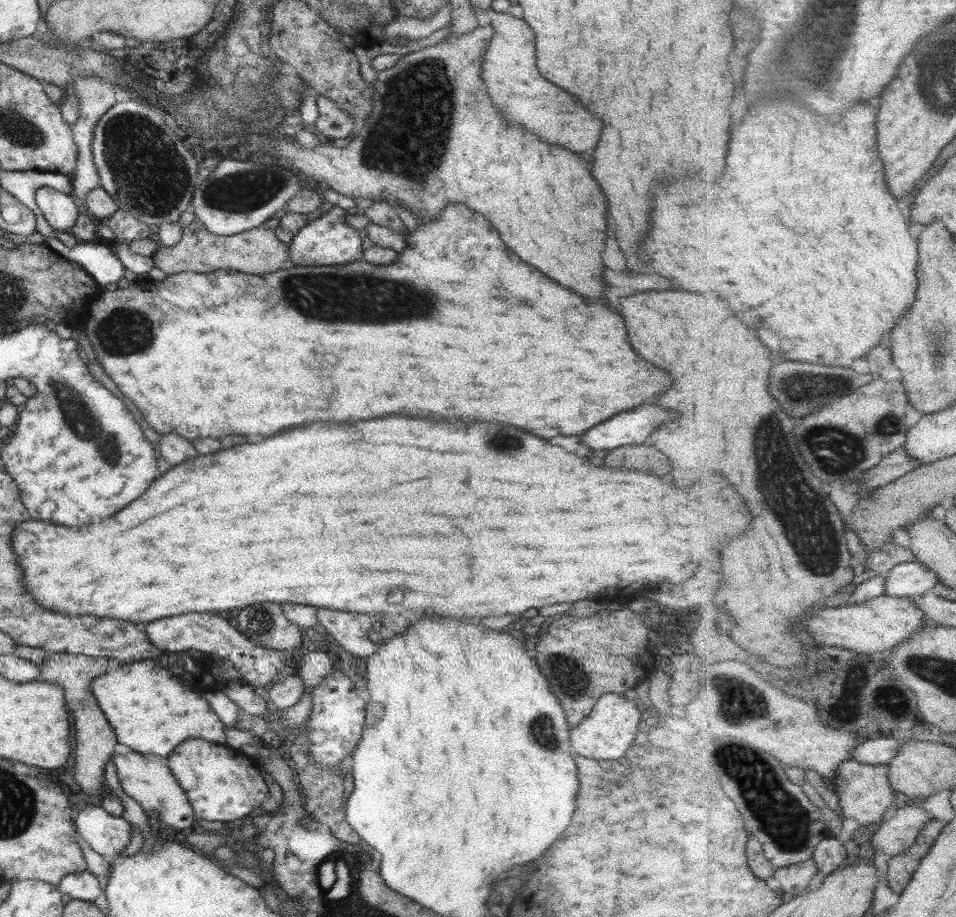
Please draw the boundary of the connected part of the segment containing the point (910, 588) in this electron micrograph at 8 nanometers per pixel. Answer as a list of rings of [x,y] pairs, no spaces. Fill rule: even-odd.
[[[905,562],[894,566],[886,579],[886,594],[911,597],[925,594],[940,582],[938,574],[920,562]]]

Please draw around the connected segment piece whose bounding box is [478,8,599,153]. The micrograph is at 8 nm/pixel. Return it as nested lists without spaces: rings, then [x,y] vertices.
[[[489,8],[489,28],[492,28],[480,66],[480,79],[485,92],[501,116],[533,132],[539,140],[555,144],[573,153],[582,153],[596,146],[599,138],[599,120],[585,112],[569,94],[549,84],[535,68],[535,36],[531,28],[516,16],[498,13]]]

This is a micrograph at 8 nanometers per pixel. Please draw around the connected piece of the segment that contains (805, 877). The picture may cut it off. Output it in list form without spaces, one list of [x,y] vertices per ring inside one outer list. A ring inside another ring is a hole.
[[[815,859],[800,864],[778,867],[774,878],[778,880],[780,888],[785,892],[796,892],[797,895],[805,894],[810,886],[811,879],[818,873]]]

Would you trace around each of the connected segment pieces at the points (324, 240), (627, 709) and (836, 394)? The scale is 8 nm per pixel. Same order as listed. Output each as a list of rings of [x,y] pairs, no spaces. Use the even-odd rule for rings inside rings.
[[[333,205],[320,217],[307,222],[288,244],[288,265],[295,266],[331,266],[356,261],[362,254],[359,232],[345,223],[345,209]]]
[[[605,693],[595,701],[589,714],[571,729],[568,734],[575,754],[591,760],[617,760],[626,753],[637,734],[640,705],[627,700],[623,695]]]
[[[789,360],[773,365],[771,372],[773,372],[773,384],[769,392],[773,394],[773,398],[777,398],[776,401],[789,416],[803,419],[813,414],[820,406],[824,406],[826,402],[847,396],[878,376],[877,373],[871,372],[858,374],[855,370],[839,368],[839,366],[801,364],[801,362],[789,362]]]

